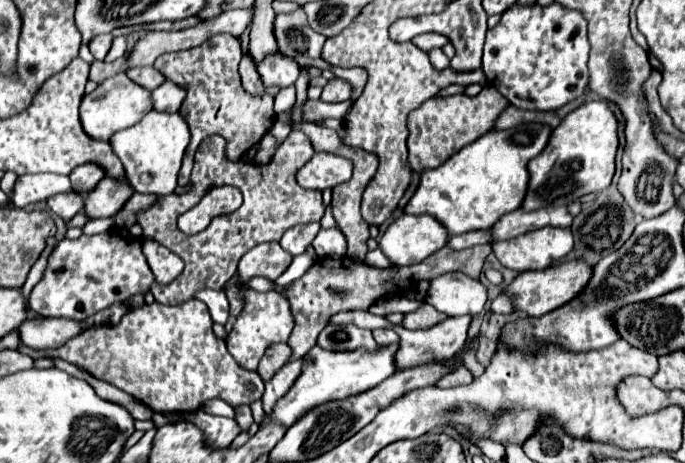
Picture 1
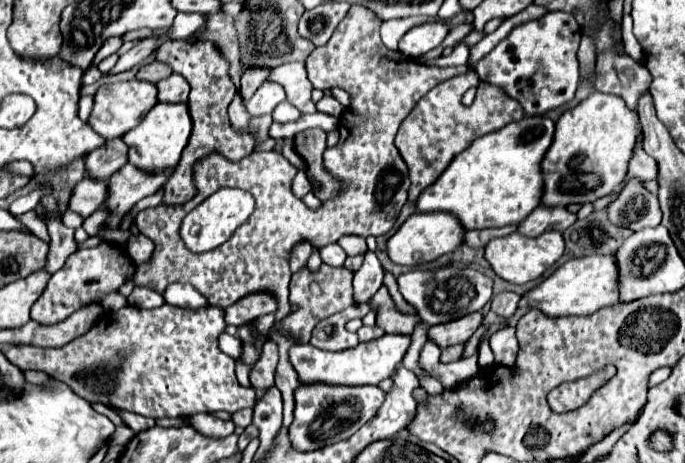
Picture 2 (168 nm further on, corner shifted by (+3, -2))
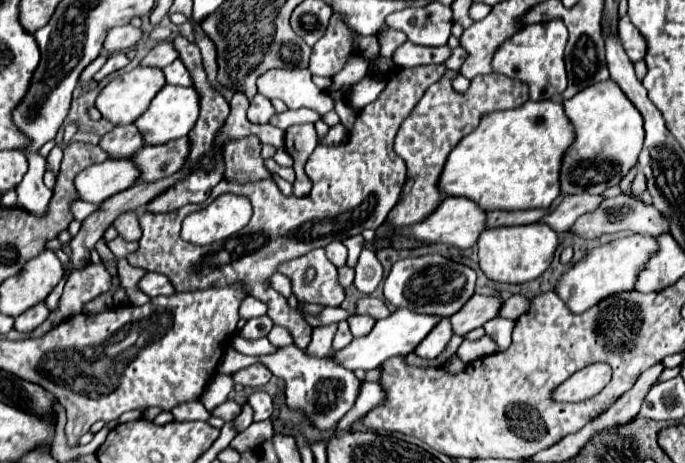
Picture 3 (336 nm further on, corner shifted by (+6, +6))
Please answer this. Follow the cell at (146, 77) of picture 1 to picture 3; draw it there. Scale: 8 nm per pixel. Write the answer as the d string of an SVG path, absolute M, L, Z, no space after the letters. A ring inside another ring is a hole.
M162 41L162 43L158 43L158 45L142 59L142 65L164 69L166 65L170 65L170 63L176 61L176 59L178 59L178 51L174 49L172 41Z

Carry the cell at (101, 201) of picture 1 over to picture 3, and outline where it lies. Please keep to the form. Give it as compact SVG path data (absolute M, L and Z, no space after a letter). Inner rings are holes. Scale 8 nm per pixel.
M180 137L176 141L168 141L164 145L146 145L140 149L134 159L140 167L144 181L158 181L162 177L174 175L188 159L190 139Z

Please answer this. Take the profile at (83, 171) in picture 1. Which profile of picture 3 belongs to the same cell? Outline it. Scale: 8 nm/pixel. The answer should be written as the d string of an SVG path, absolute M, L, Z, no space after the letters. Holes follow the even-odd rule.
M120 125L106 133L100 141L100 147L110 153L110 157L132 157L144 147L144 139L136 125Z

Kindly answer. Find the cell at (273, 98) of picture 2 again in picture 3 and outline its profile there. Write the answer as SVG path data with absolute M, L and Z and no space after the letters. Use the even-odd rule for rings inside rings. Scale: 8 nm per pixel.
M260 93L250 101L250 107L248 107L248 121L250 123L256 123L256 125L264 125L264 123L268 123L270 121L270 117L274 115L274 107L272 107L272 103L266 99L266 97L262 97Z

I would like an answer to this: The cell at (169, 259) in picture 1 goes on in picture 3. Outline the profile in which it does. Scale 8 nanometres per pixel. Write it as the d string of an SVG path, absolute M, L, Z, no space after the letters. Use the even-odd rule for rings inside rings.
M122 213L120 217L116 217L114 227L118 231L118 235L122 235L126 241L138 241L142 237L142 229L138 223L138 213Z

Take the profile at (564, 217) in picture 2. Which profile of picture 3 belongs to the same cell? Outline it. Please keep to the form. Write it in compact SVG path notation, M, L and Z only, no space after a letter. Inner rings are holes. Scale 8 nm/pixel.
M564 195L564 201L554 211L546 211L542 221L548 223L554 231L566 233L580 215L590 213L602 201L602 195Z

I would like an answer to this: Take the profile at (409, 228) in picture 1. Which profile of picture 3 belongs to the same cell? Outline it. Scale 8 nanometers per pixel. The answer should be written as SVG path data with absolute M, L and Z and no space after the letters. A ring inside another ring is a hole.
M446 197L428 219L424 219L416 225L410 225L408 229L400 229L400 233L408 235L412 239L418 239L418 241L426 241L426 243L450 243L458 249L468 249L478 241L480 233L486 229L486 225L484 225L486 217L488 217L486 211L476 207L474 201L470 201L466 197Z

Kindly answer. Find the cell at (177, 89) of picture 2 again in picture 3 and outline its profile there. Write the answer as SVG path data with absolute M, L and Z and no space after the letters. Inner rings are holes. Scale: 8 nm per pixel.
M176 59L172 65L162 69L166 75L166 81L170 85L182 85L182 87L190 87L192 85L192 77L188 73L188 69L184 67L184 63L180 59Z

